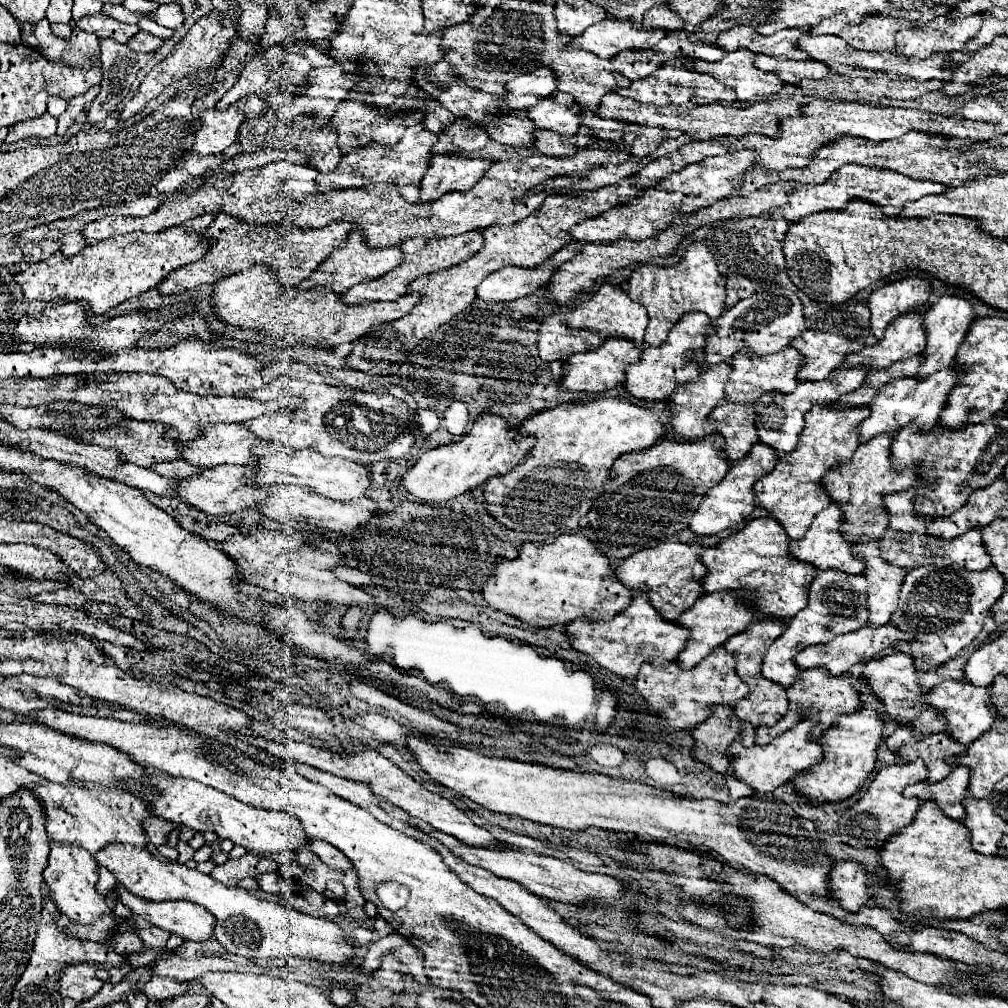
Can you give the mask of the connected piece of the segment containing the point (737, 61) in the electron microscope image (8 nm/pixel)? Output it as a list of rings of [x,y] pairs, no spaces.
[[[736,50],[726,54],[718,62],[695,62],[694,58],[681,58],[683,64],[692,63],[700,72],[716,76],[720,82],[732,86],[738,94],[738,100],[750,102],[756,96],[766,96],[778,90],[780,80],[772,74],[760,72],[754,62],[754,54],[748,50]]]

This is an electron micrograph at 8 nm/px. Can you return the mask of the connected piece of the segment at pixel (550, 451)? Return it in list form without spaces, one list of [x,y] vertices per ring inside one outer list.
[[[600,398],[600,402],[570,402],[538,412],[524,420],[518,426],[518,432],[522,436],[534,436],[536,444],[512,474],[490,478],[484,484],[486,512],[508,530],[556,534],[560,530],[576,530],[580,526],[580,520],[588,514],[594,498],[600,496],[600,488],[608,480],[608,470],[614,460],[626,452],[640,452],[652,446],[662,436],[664,424],[658,422],[652,410],[632,404],[628,398]]]

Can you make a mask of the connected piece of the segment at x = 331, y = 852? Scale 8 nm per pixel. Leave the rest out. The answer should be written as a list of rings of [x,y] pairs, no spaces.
[[[308,836],[308,848],[310,848],[324,864],[328,864],[330,868],[336,868],[336,870],[352,870],[350,860],[348,860],[338,848],[334,848],[332,844],[328,844],[328,842],[320,840],[320,838]]]

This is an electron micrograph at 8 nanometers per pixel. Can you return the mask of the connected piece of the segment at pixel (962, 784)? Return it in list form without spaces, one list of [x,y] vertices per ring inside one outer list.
[[[958,766],[954,768],[944,780],[936,782],[936,784],[928,784],[928,782],[920,782],[920,784],[912,784],[904,790],[904,796],[908,798],[920,798],[922,802],[930,800],[936,806],[940,806],[940,810],[952,818],[952,820],[962,820],[964,818],[964,806],[962,800],[968,796],[968,768],[966,766]]]

